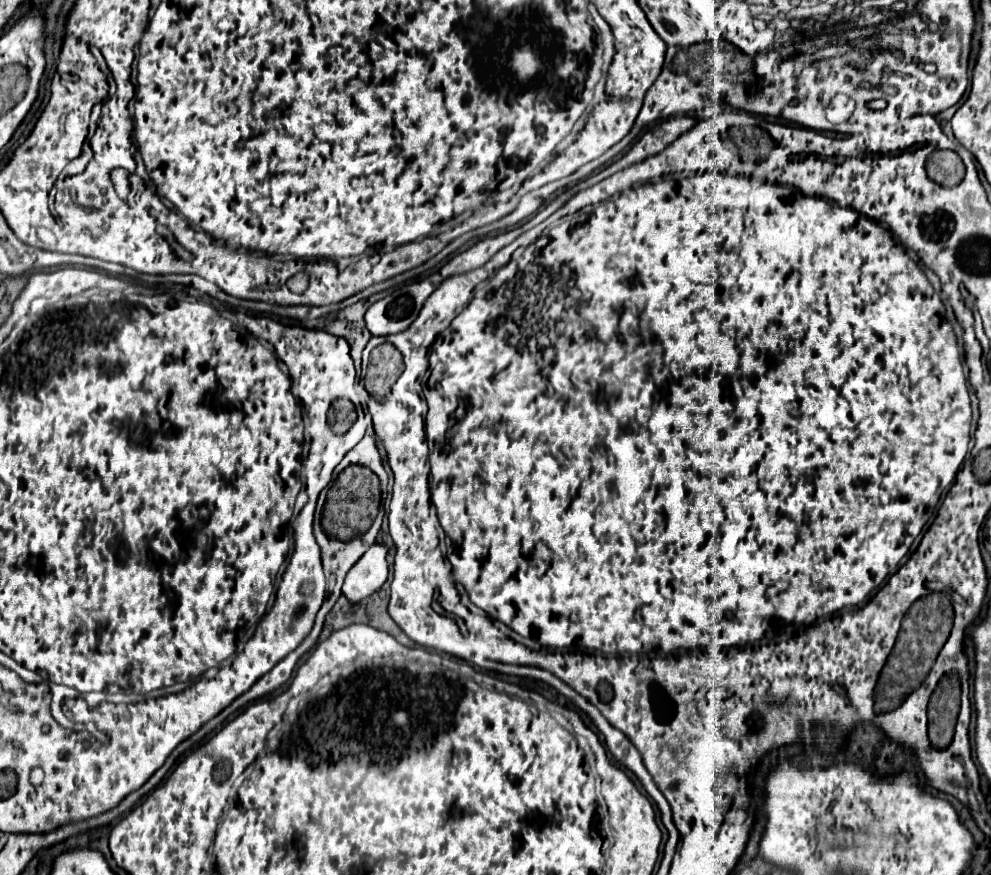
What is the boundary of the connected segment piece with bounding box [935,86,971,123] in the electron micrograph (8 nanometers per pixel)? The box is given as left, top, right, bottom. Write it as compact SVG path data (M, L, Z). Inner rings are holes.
M968 86L966 92L964 93L964 95L962 96L962 98L959 100L959 102L957 104L955 104L954 106L948 108L947 110L937 114L935 116L935 119L940 123L943 121L950 121L952 116L955 114L955 112L958 110L958 108L960 108L960 106L962 106L962 104L964 104L964 102L967 100L969 93L970 93L970 89L971 87Z

